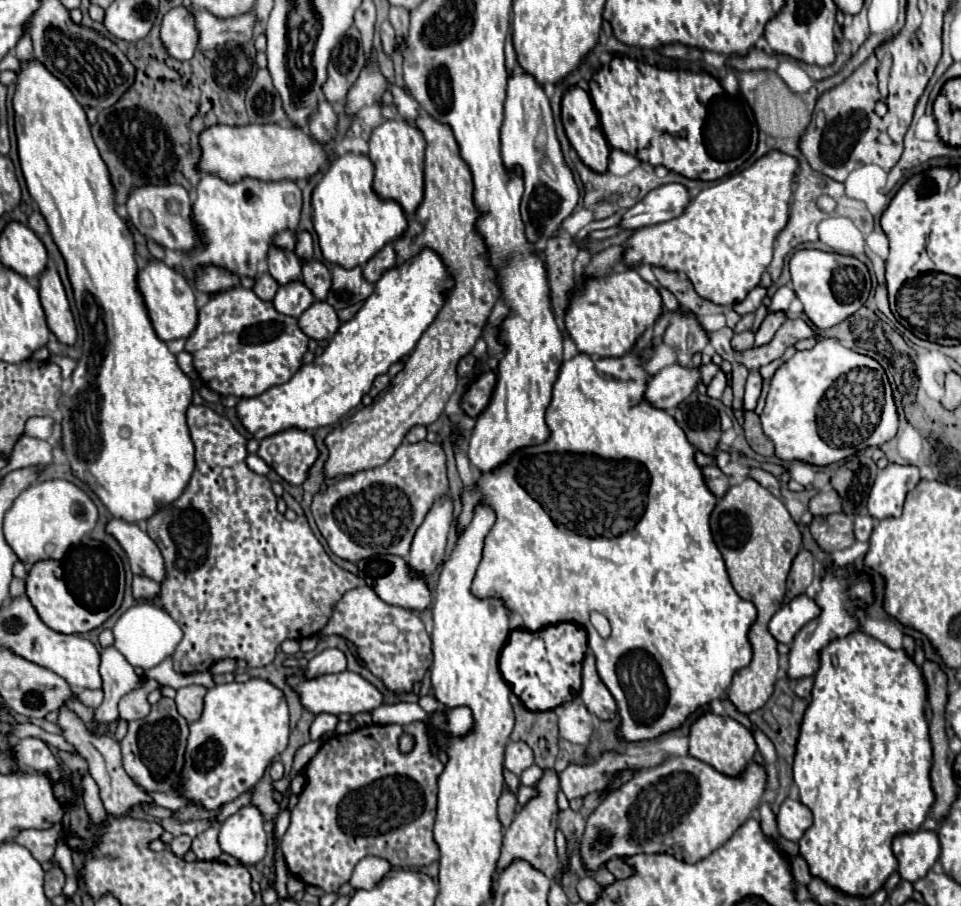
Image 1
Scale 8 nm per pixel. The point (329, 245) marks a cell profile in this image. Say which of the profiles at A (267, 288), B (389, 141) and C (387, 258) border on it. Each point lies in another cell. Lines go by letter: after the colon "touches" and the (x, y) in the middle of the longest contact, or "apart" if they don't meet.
A: apart
B: touches (377, 194)
C: touches (376, 253)

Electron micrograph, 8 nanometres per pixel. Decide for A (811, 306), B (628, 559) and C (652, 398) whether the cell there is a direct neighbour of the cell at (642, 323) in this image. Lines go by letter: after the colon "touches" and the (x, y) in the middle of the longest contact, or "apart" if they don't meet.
A: apart
B: touches (618, 357)
C: apart

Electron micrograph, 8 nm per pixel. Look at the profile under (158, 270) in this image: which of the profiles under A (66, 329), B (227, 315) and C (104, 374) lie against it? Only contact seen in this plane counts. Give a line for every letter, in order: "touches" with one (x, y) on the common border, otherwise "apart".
A: apart
B: touches (197, 323)
C: touches (147, 310)

